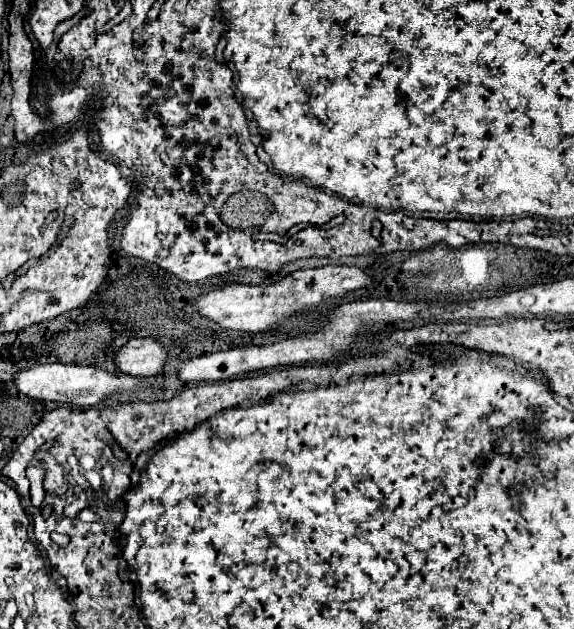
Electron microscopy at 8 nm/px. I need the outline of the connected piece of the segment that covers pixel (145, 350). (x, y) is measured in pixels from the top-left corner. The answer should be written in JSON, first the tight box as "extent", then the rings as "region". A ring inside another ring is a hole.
{"extent":[115,338,169,376],"region":[[[131,338],[115,356],[117,366],[133,376],[157,376],[169,360],[165,346],[153,338]]]}

